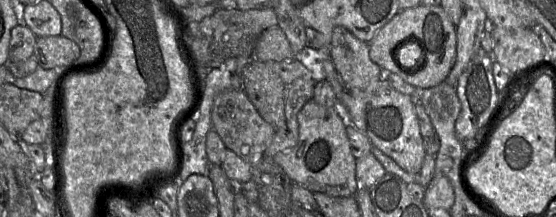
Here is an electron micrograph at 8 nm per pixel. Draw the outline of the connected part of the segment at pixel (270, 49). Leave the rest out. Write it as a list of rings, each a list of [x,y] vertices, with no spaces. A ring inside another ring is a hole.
[[[278,26],[269,28],[258,37],[253,57],[262,62],[296,59],[285,33]]]

